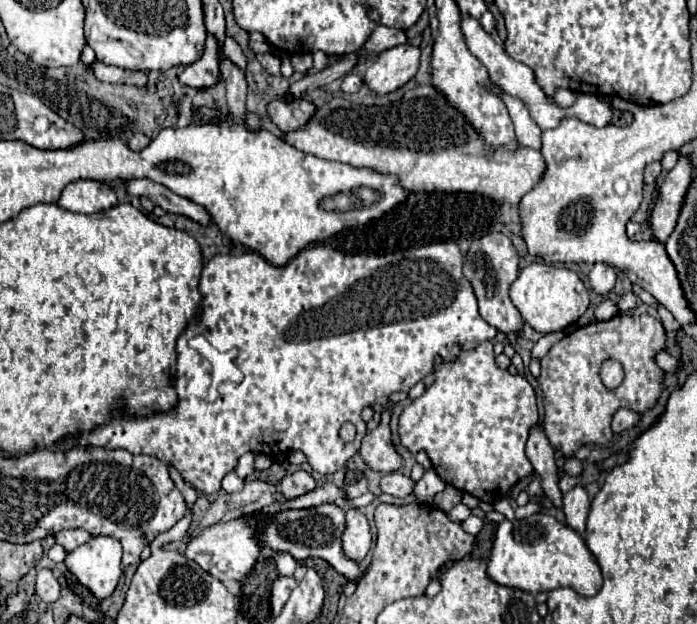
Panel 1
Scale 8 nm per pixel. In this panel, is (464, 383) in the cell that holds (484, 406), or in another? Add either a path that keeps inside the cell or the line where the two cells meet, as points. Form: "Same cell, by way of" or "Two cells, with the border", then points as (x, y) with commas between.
Same cell, by way of (472, 398)

